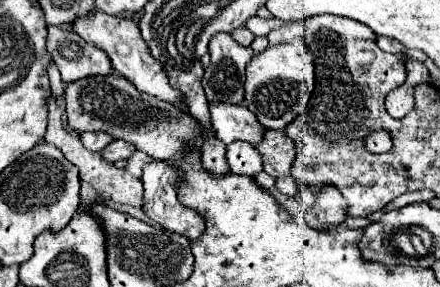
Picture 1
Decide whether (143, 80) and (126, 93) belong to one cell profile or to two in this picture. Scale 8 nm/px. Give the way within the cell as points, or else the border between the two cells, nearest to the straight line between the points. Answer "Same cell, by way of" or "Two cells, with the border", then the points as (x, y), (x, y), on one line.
Two cells, with the border (114, 73), (130, 81), (139, 93), (147, 93), (147, 95), (156, 97), (159, 101), (165, 101), (165, 103), (185, 109)

